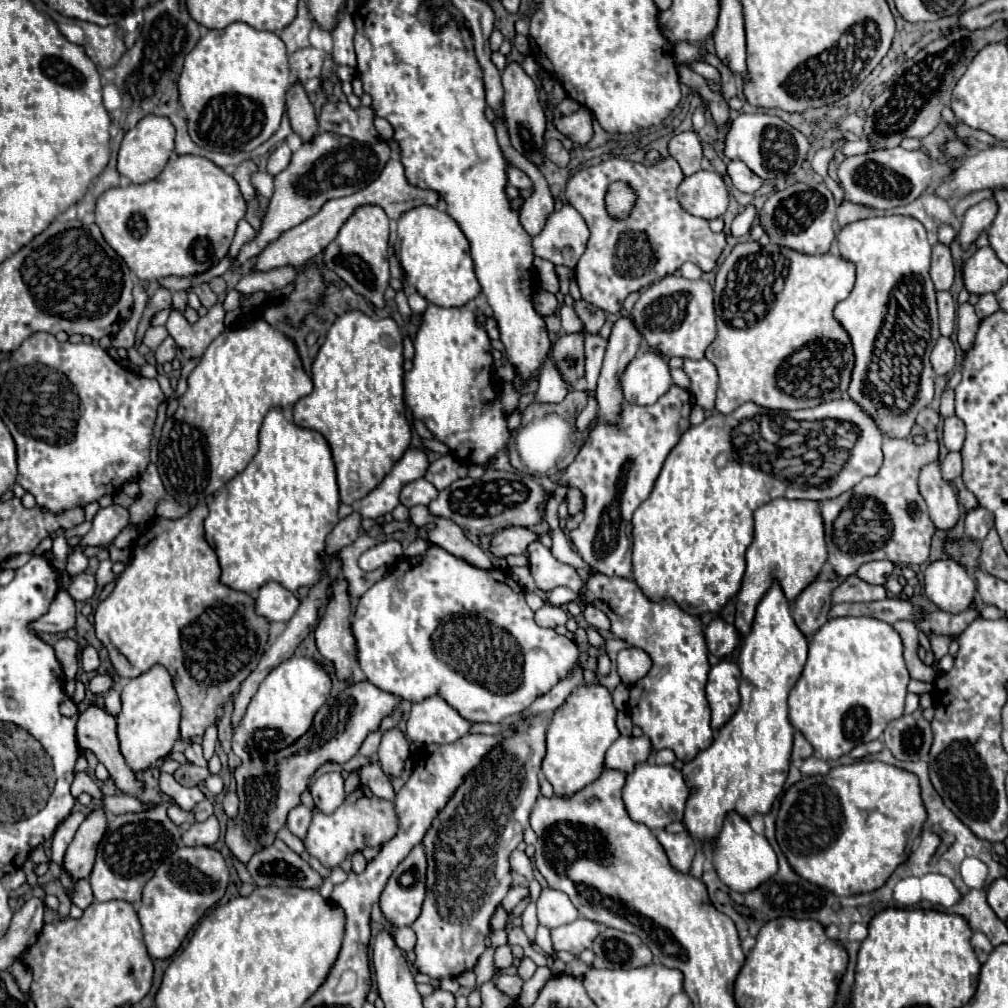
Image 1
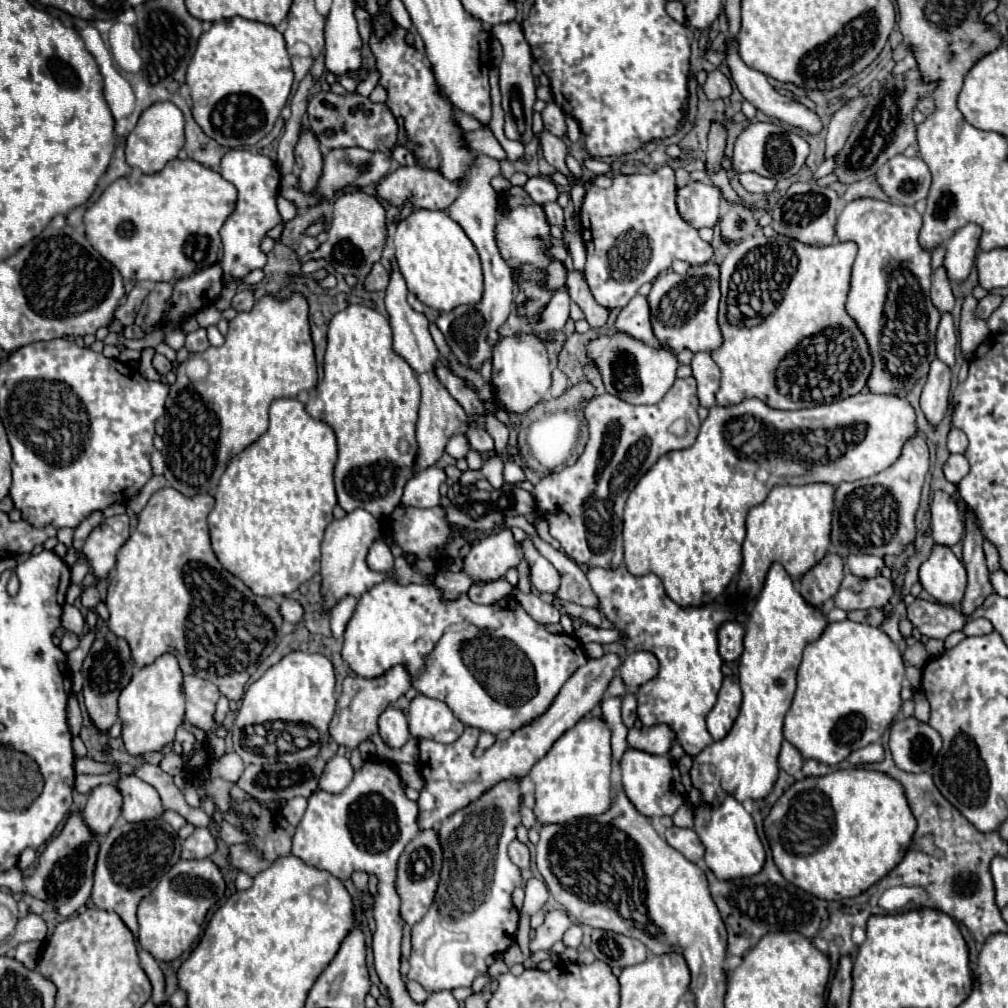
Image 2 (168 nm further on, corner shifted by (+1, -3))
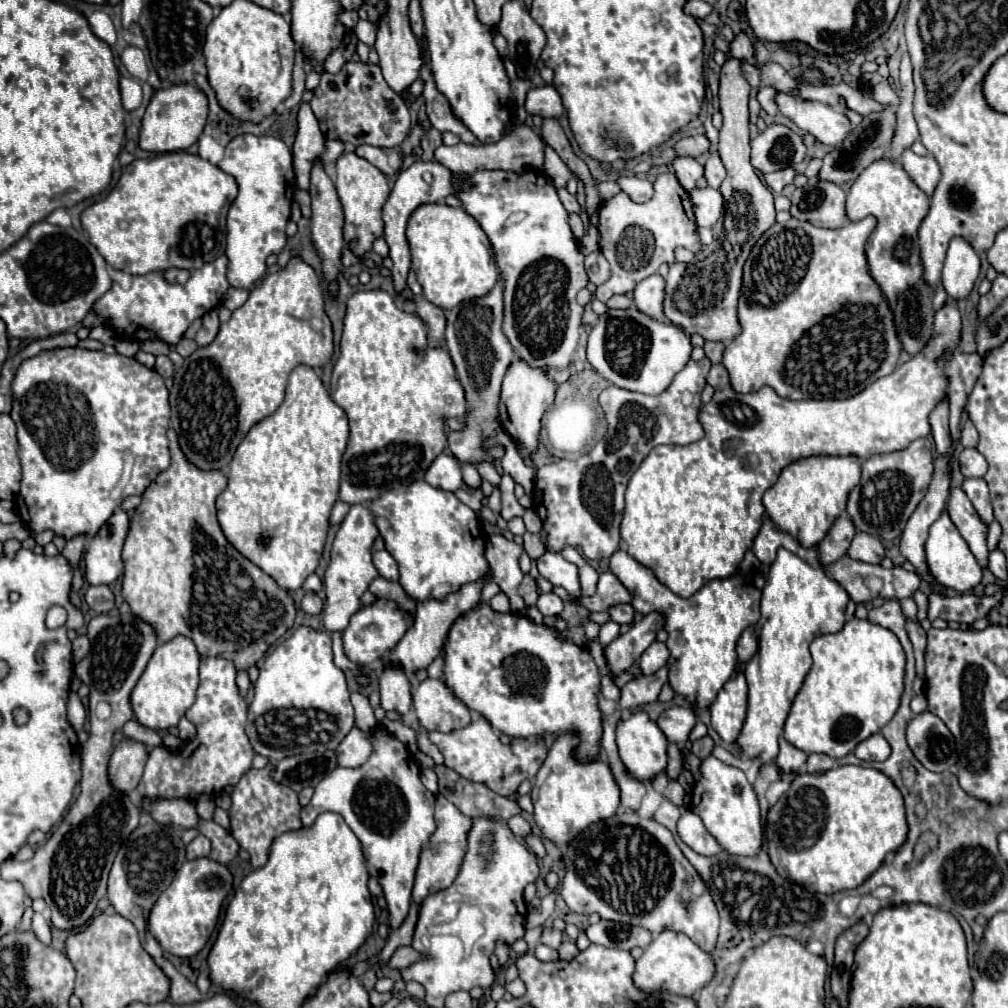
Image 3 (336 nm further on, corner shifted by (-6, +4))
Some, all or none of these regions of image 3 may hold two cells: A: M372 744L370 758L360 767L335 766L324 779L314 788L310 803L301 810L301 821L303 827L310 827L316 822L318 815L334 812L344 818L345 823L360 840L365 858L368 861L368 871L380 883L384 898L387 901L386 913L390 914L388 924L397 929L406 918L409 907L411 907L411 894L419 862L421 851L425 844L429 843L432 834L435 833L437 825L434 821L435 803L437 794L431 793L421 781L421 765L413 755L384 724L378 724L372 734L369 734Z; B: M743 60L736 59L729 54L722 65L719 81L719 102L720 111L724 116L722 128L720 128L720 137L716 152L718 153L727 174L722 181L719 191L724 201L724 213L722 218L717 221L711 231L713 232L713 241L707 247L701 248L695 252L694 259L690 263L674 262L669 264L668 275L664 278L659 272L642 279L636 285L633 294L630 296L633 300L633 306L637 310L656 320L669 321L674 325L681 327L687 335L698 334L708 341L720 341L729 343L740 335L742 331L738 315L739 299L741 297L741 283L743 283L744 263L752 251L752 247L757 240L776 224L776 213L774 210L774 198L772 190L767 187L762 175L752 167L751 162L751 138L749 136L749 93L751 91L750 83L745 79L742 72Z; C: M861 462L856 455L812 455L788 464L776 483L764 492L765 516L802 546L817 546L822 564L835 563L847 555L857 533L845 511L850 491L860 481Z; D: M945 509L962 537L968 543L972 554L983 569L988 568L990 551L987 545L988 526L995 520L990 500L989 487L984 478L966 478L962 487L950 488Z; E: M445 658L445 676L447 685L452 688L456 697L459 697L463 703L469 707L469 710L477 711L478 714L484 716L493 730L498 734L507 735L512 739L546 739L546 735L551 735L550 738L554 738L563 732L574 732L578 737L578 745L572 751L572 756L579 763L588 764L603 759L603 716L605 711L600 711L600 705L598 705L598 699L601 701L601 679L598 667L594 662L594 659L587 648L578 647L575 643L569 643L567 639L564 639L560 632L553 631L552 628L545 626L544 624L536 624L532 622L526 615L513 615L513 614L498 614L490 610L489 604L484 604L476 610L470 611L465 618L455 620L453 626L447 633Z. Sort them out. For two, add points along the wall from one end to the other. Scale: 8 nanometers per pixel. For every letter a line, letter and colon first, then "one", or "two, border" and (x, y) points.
A: one
B: two, border (665, 278), (662, 310), (666, 320)
C: two, border (844, 514), (842, 513), (831, 524), (817, 546)
D: two, border (961, 487), (976, 514), (987, 526)
E: one

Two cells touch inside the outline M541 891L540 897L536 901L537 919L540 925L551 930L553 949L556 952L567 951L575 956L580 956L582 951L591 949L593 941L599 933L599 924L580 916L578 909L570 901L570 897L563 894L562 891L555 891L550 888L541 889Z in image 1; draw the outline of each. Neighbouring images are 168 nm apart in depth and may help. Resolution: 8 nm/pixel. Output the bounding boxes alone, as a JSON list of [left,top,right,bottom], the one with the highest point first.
[[536,889,580,930],[551,916,599,956]]

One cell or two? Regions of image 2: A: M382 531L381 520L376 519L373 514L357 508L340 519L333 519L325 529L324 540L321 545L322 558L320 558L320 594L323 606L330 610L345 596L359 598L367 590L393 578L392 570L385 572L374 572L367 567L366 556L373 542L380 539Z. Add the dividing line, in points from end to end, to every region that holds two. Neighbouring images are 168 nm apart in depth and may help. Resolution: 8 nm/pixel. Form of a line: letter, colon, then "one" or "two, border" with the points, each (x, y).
A: one

